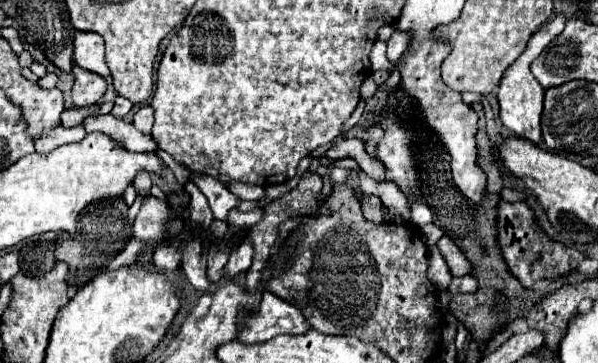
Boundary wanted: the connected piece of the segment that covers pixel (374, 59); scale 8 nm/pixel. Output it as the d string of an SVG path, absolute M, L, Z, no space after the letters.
M376 42L374 44L374 48L372 48L372 52L370 52L370 62L372 62L372 68L374 70L394 70L396 68L396 64L394 62L390 62L388 58L386 58L386 50L384 50L384 44L380 46L382 42Z

